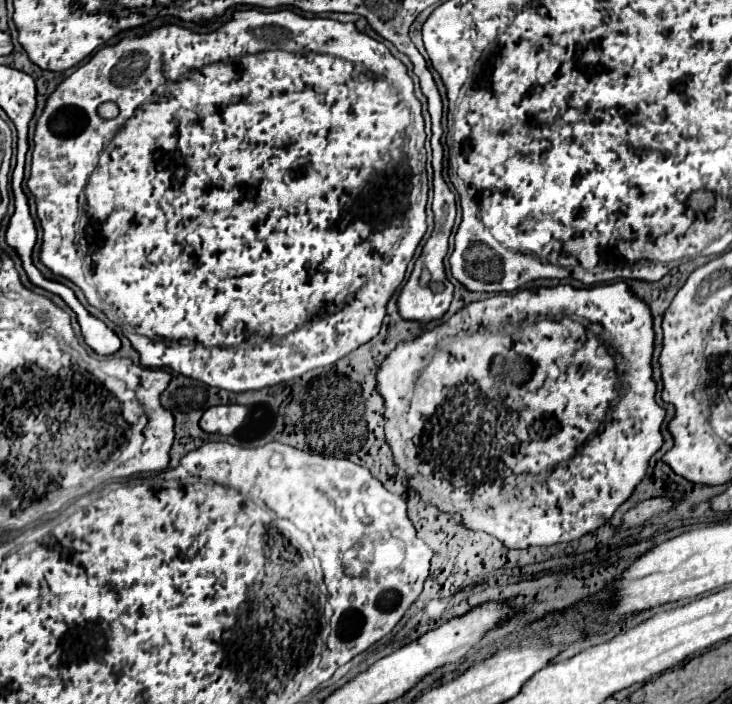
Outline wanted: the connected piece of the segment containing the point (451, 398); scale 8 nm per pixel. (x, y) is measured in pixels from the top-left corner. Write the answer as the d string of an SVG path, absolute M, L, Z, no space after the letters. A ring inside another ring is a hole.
M624 281L612 283L612 285L596 285L596 287L574 288L568 284L542 289L538 291L518 291L516 295L496 295L492 299L484 299L478 303L470 303L458 313L454 313L446 323L420 333L418 337L410 341L402 341L386 359L380 367L394 367L394 381L396 391L400 391L400 401L408 401L412 391L412 399L408 403L408 411L404 415L396 415L396 411L390 411L390 403L386 403L386 443L392 447L394 463L398 469L402 469L408 477L408 485L416 489L422 497L422 501L434 505L440 513L446 513L450 517L460 517L460 525L464 525L470 531L480 531L488 533L494 539L502 541L506 549L528 549L528 547L548 547L556 543L570 543L574 539L584 537L586 533L596 531L602 527L614 511L632 495L634 487L644 479L648 463L652 455L664 445L662 437L662 423L666 417L666 409L659 406L655 400L657 391L656 383L652 379L652 351L654 351L654 333L652 333L652 311L648 303L638 297ZM570 315L580 315L586 317L590 323L600 323L602 333L590 331L584 323L576 323ZM616 353L626 357L626 369L624 377L620 379L618 371L618 359ZM400 357L404 357L404 365L400 363ZM622 383L630 385L630 389L624 393Z

